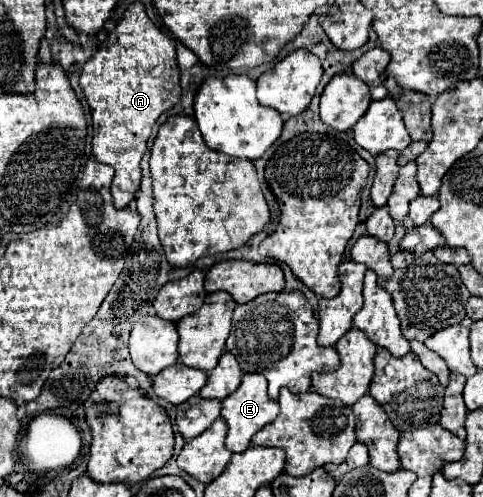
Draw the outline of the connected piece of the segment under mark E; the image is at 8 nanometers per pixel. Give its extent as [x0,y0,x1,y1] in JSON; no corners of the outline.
[222,373,278,453]

